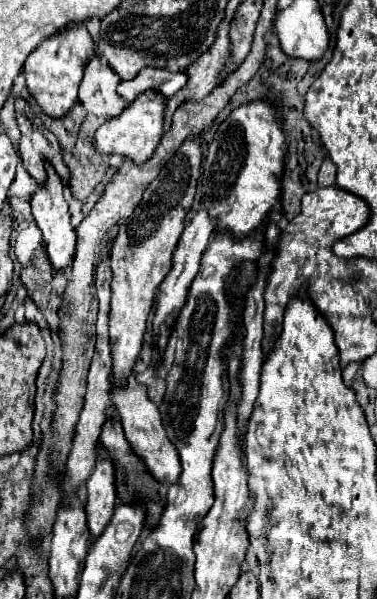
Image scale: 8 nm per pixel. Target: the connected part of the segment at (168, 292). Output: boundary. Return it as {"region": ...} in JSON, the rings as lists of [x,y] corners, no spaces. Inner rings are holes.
{"region":[[[197,211],[189,221],[187,227],[183,229],[183,235],[177,243],[175,255],[173,255],[173,267],[167,273],[167,277],[161,283],[161,293],[157,299],[157,311],[155,311],[155,319],[153,319],[153,335],[159,335],[159,327],[167,321],[169,313],[179,311],[185,305],[185,297],[187,297],[187,289],[191,285],[191,281],[195,279],[197,271],[199,271],[199,261],[203,255],[203,249],[207,249],[209,245],[209,235],[215,231],[215,221],[207,215],[207,211]]]}

